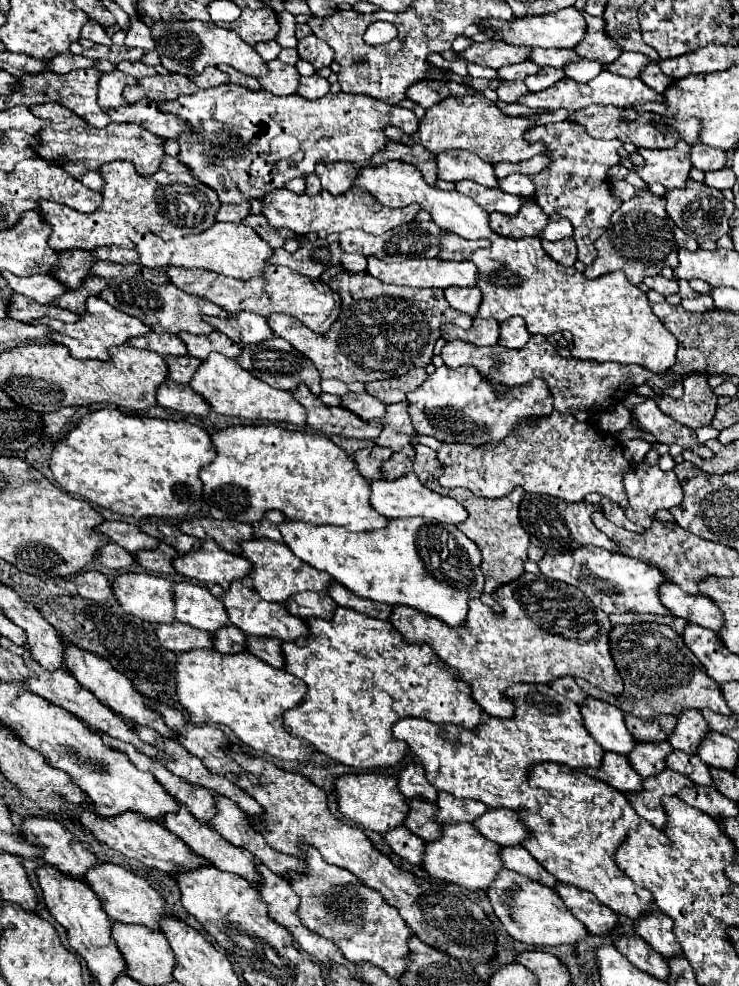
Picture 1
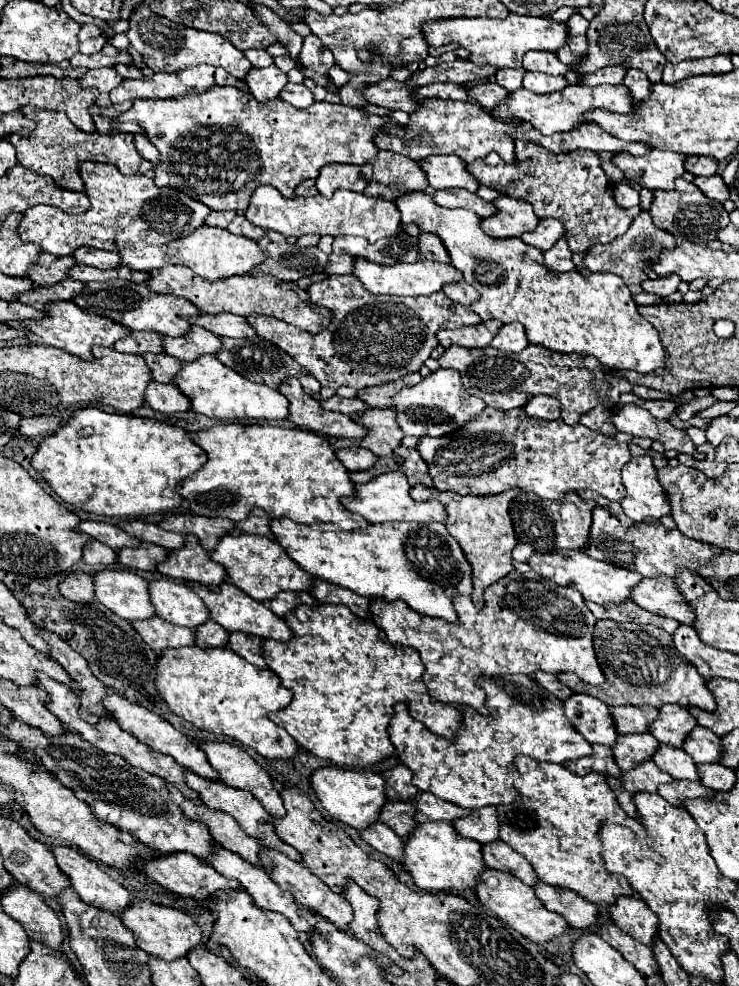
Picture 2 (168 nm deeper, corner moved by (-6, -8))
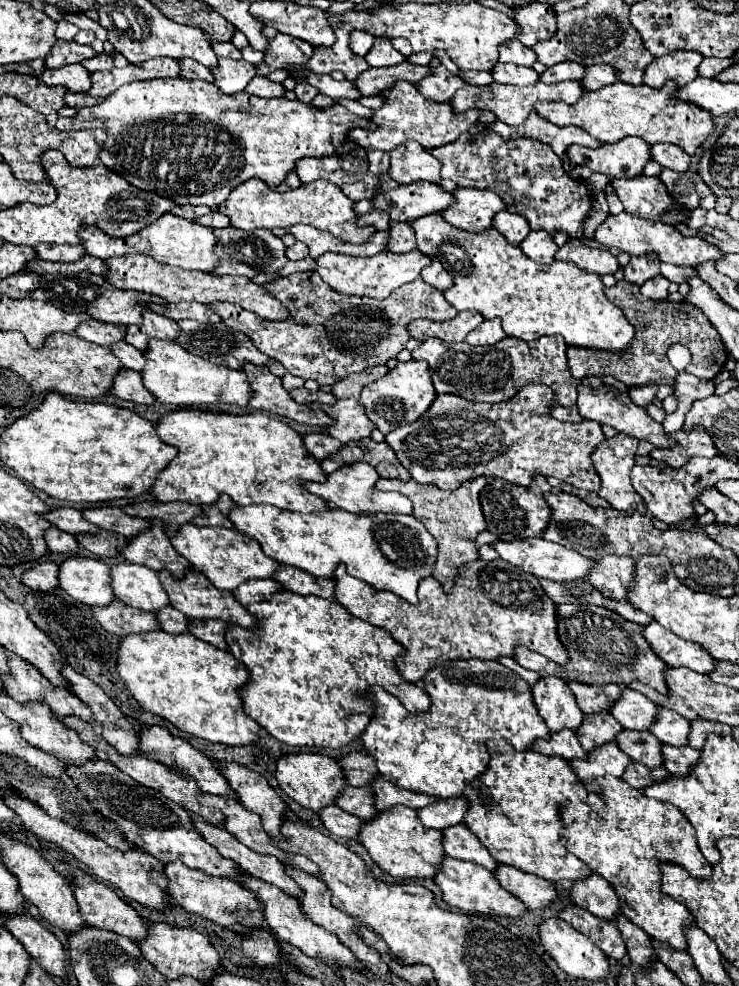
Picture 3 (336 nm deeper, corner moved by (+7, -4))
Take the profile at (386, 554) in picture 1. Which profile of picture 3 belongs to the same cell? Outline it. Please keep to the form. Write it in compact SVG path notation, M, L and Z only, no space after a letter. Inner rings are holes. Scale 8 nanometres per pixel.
M267 504L235 506L229 514L235 528L251 538L255 538L263 552L277 560L279 564L301 568L319 578L333 578L339 564L347 566L347 574L371 584L375 590L389 590L399 594L409 604L419 604L417 586L423 578L431 576L437 562L437 540L427 532L427 528L415 516L403 514L347 514L345 510L329 510L327 514L301 514L283 512Z

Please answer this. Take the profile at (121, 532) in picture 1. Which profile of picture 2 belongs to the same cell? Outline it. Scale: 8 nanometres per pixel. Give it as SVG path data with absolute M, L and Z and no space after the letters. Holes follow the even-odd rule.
M82 520L80 526L76 526L76 530L88 534L90 538L110 546L112 550L118 550L118 548L124 548L124 546L140 546L140 540L138 538L132 538L130 534L126 534L124 530L120 530L118 526L114 524L108 524L108 522L96 522L96 520Z

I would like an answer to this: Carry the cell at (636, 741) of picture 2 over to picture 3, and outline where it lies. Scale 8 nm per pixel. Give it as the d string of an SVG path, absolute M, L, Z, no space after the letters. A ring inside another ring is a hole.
M599 714L599 718L583 720L583 726L577 730L579 742L587 752L593 752L597 746L617 740L617 734L623 732L623 726L611 714Z

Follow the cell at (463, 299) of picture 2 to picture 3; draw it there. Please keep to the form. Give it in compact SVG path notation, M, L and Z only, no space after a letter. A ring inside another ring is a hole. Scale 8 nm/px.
M433 258L433 264L423 270L421 276L423 276L423 280L425 280L429 286L433 286L433 288L437 288L437 290L441 290L441 292L449 290L451 284L453 284L453 276L451 276L435 258Z

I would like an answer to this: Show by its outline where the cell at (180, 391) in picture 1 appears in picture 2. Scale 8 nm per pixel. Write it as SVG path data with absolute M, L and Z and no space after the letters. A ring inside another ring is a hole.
M152 382L152 386L148 386L144 394L144 400L152 410L158 410L162 414L190 410L188 398L184 398L184 394L176 386L170 386L170 384Z

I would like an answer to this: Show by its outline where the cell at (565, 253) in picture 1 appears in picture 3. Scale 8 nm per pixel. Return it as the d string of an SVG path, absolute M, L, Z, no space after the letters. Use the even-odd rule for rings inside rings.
M529 232L529 236L519 244L521 250L535 262L539 264L551 264L555 262L555 252L559 250L557 244L553 242L553 236L539 232Z

